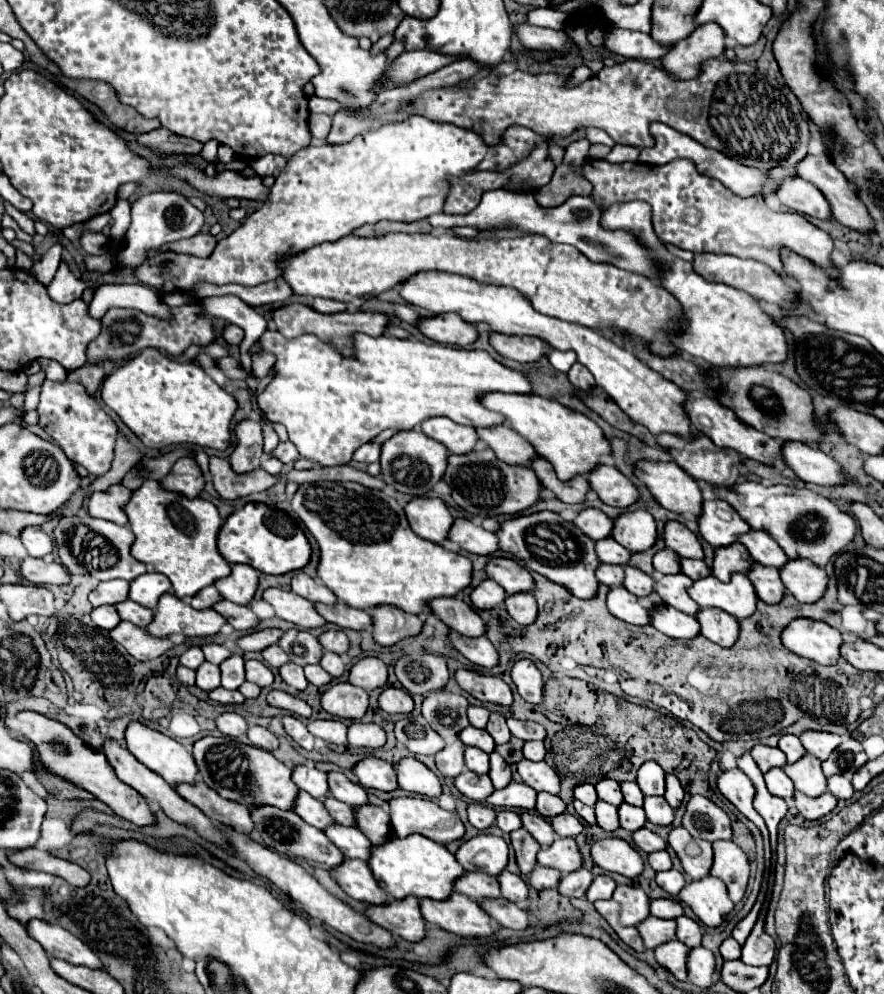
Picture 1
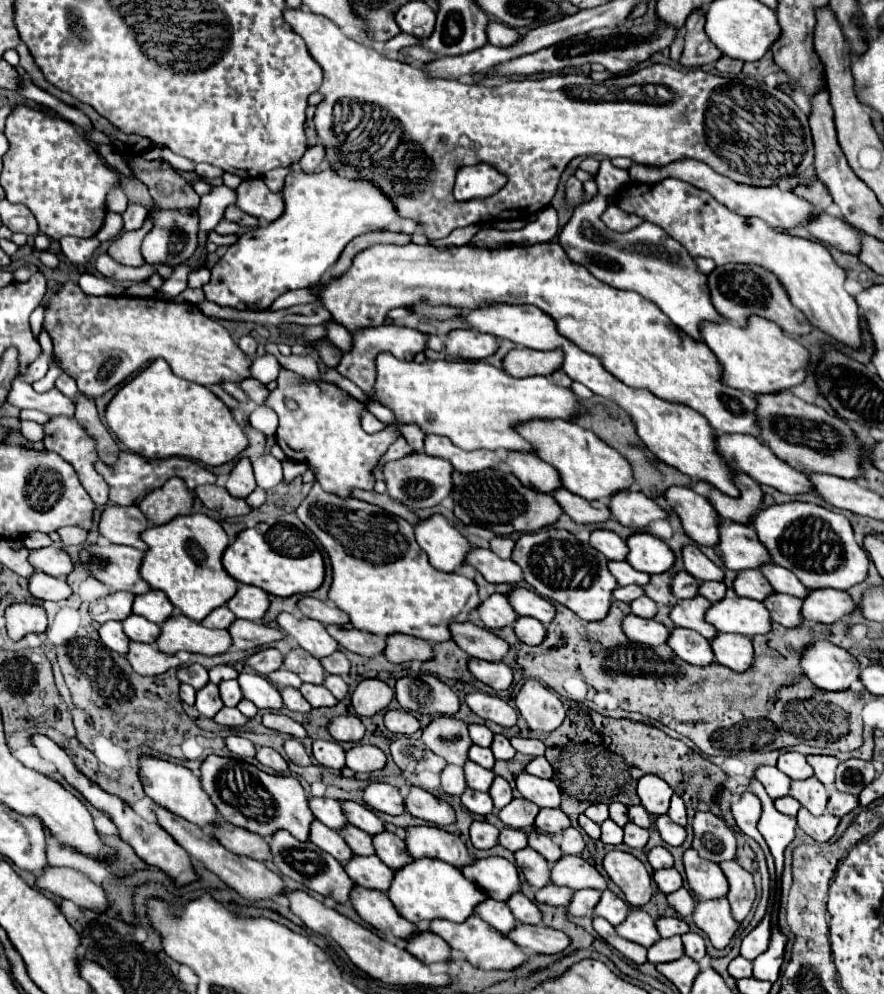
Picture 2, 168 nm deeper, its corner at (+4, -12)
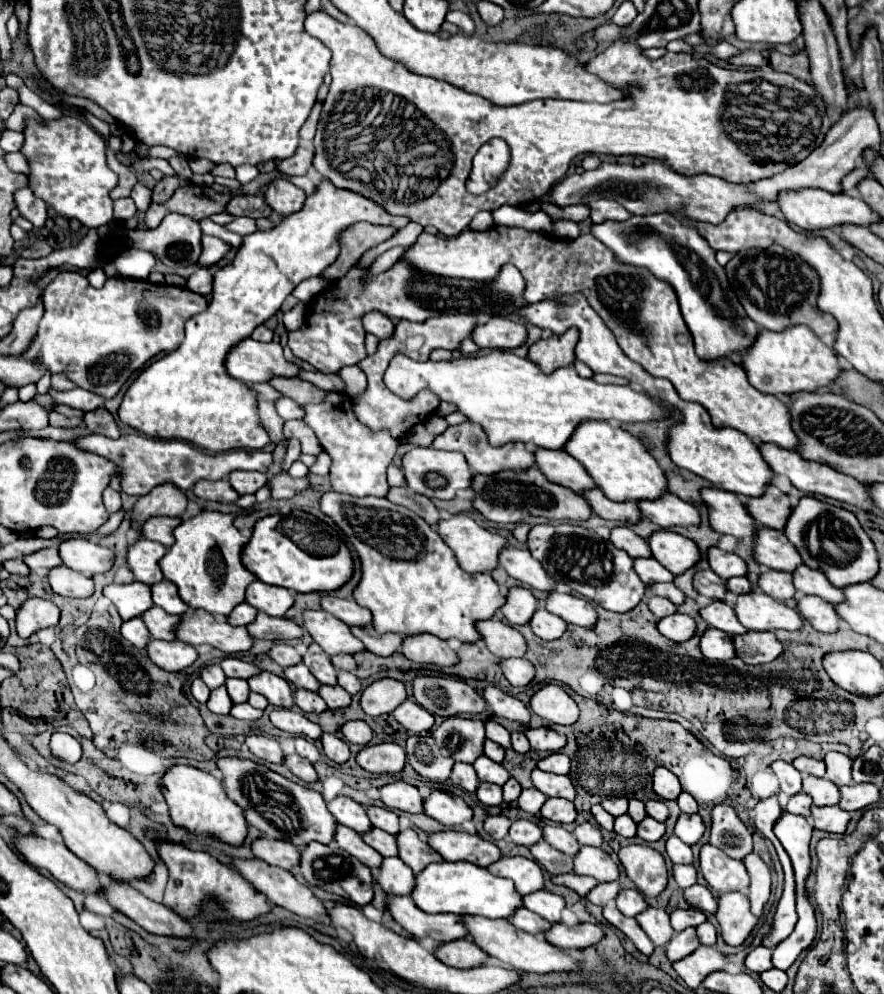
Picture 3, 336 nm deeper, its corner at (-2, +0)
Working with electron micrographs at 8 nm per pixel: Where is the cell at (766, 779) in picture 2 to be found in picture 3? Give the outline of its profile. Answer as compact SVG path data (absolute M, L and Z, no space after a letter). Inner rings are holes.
M775 760L771 768L775 776L779 778L781 792L785 792L787 796L795 796L797 792L801 792L801 772L799 770L795 770L789 762L783 762L783 760Z

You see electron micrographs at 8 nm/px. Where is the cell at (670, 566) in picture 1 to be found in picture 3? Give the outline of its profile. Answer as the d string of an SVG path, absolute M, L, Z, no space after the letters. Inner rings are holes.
M697 570L693 576L693 586L699 594L711 600L725 600L725 580L719 578L713 570Z

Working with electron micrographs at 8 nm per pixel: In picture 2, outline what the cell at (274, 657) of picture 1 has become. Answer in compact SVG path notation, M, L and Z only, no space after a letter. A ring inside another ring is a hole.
M281 668L281 670L277 670L277 672L271 672L269 676L269 682L275 686L275 688L279 688L279 690L283 690L283 688L287 688L287 686L291 686L291 688L299 688L303 682L297 678L297 674L291 674L289 670L285 670L285 668Z

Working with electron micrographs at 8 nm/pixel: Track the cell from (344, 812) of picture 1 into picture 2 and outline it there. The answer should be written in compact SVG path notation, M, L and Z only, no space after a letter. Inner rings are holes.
M347 824L339 834L343 836L343 840L349 844L349 848L351 848L355 854L359 854L359 856L371 856L371 854L375 854L375 852L373 852L375 848L373 848L371 836L367 836L363 830Z

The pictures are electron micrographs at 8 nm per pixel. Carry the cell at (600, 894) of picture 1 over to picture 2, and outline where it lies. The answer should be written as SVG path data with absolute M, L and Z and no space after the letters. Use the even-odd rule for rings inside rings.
M605 890L599 904L595 906L595 916L605 918L609 924L619 926L629 912L629 904L623 902L619 896L615 896L611 890Z

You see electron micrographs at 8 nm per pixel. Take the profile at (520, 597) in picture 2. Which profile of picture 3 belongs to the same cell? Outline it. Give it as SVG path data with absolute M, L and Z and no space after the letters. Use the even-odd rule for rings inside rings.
M551 592L545 598L545 610L561 616L567 624L577 624L577 626L591 628L597 622L597 614L595 614L593 606L587 600L577 598L573 594Z

